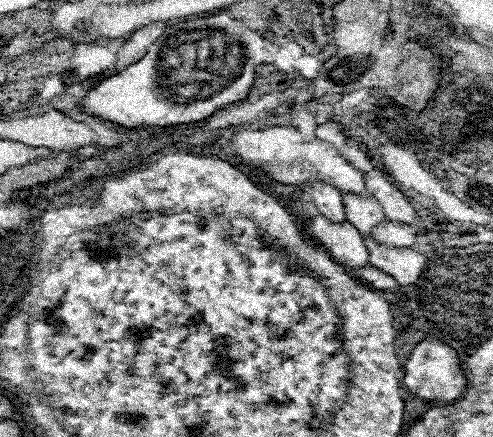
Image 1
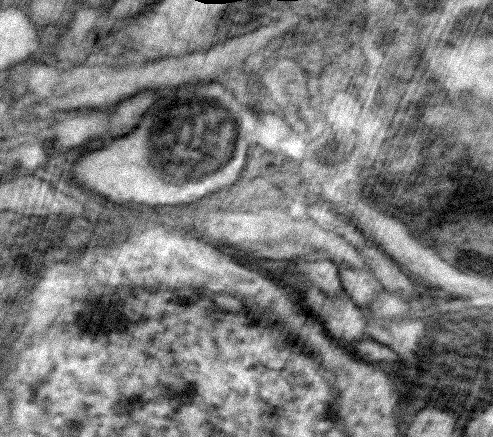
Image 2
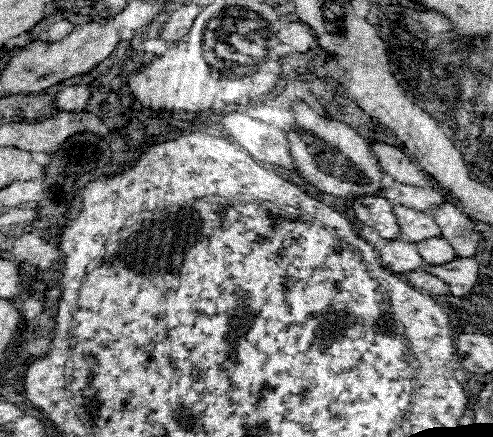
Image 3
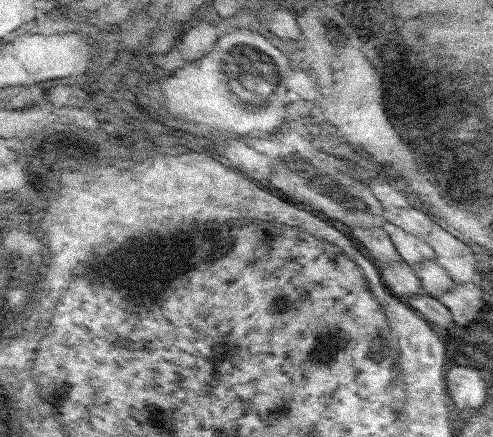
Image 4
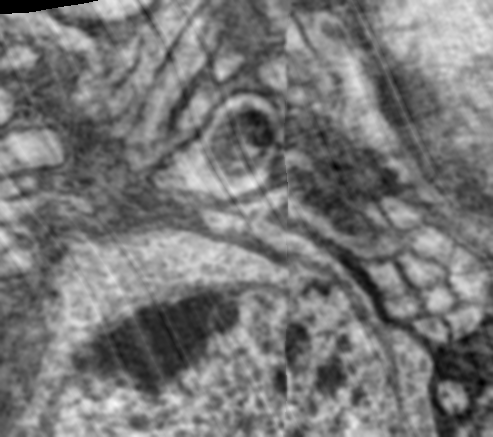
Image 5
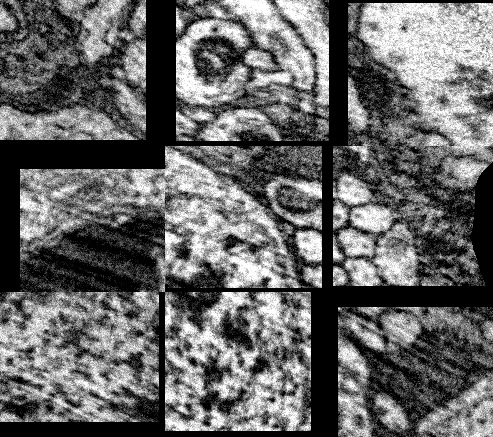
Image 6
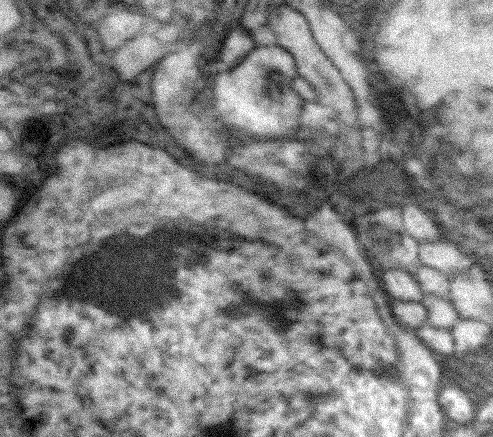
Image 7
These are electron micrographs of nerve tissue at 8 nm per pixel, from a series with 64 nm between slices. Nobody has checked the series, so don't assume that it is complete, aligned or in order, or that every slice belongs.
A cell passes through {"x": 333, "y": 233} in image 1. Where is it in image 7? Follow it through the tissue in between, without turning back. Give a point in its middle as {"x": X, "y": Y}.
{"x": 409, "y": 315}

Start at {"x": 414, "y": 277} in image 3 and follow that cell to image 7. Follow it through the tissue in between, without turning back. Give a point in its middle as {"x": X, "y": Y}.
{"x": 441, "y": 341}

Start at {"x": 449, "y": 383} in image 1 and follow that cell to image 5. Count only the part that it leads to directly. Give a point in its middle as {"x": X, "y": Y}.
{"x": 451, "y": 395}

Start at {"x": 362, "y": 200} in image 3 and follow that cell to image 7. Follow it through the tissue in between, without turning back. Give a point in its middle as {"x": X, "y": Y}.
{"x": 401, "y": 286}

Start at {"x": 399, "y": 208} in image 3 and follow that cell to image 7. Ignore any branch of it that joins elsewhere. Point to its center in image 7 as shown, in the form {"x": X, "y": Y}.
{"x": 434, "y": 284}

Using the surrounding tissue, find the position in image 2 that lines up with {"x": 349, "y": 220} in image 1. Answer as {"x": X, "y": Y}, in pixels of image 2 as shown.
{"x": 344, "y": 289}

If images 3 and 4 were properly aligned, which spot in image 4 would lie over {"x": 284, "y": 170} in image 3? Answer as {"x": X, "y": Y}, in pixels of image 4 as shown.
{"x": 283, "y": 192}

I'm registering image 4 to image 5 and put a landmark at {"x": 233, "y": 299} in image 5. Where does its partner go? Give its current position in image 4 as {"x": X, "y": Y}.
{"x": 233, "y": 233}

